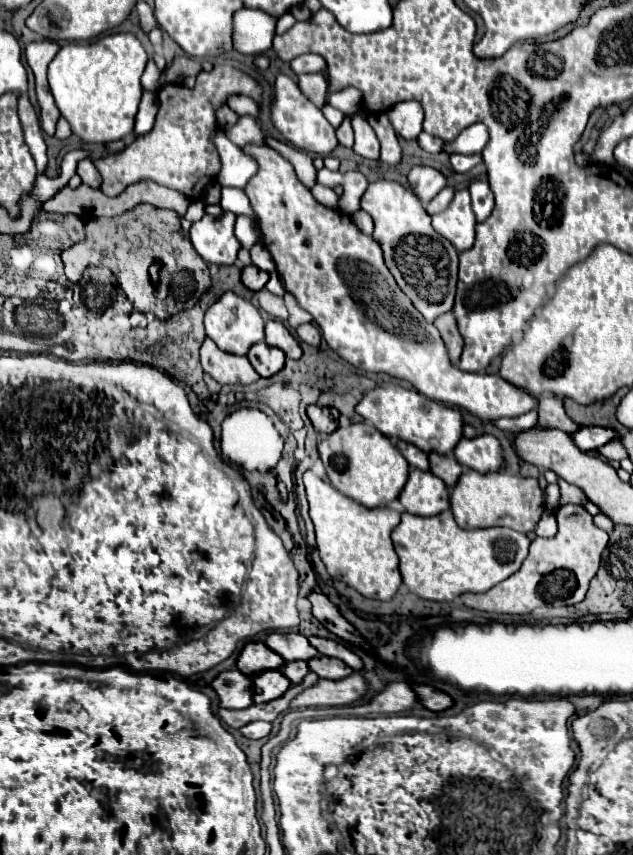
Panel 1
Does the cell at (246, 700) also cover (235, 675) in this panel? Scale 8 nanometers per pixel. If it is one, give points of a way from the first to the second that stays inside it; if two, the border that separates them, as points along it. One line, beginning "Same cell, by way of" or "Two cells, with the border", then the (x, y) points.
Same cell, by way of (235, 694), (242, 683)

